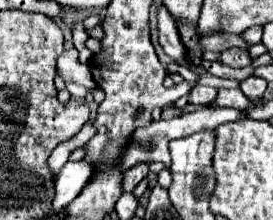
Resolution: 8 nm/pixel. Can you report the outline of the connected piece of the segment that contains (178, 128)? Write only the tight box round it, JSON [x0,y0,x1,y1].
[124,107,246,169]

